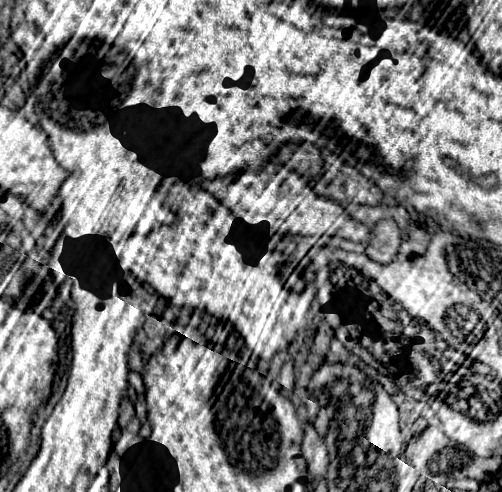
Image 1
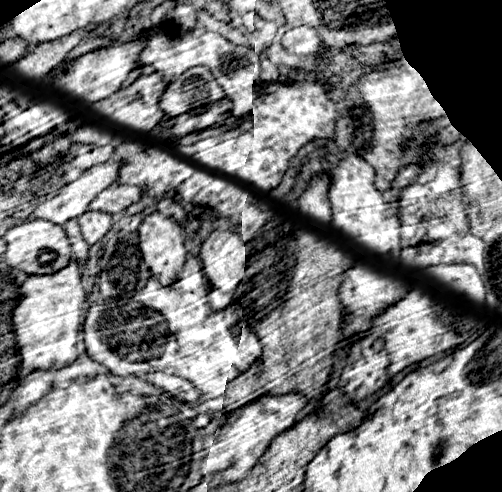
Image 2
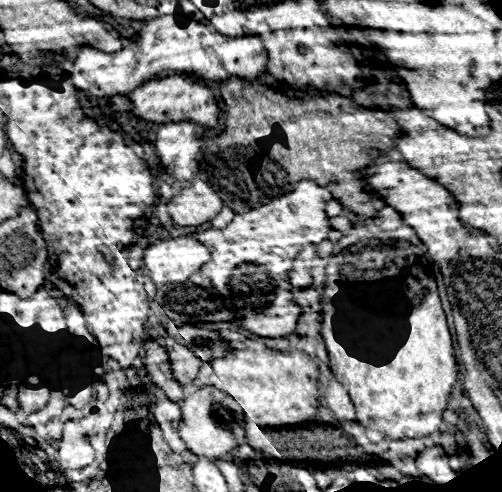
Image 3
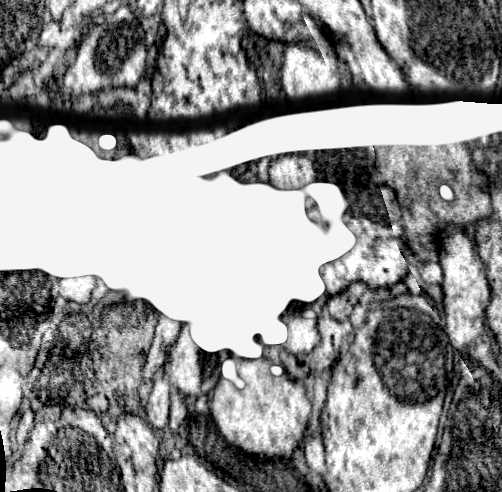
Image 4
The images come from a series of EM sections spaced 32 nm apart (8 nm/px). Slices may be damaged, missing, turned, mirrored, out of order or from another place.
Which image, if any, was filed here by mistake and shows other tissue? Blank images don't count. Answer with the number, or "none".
1

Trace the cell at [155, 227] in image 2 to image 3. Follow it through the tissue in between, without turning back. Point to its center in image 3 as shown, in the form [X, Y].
[174, 260]

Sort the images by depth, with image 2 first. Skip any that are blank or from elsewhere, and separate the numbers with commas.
2, 3, 4

